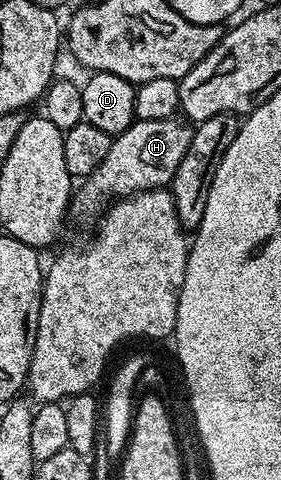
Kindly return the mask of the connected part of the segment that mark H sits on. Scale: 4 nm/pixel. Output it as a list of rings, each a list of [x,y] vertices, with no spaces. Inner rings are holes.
[[[181,118],[134,119],[127,131],[113,137],[113,145],[111,150],[107,150],[107,158],[103,158],[103,162],[90,176],[84,177],[82,184],[85,185],[82,188],[80,185],[72,193],[72,215],[75,214],[83,223],[92,225],[115,198],[172,185],[175,170],[179,170],[179,162],[183,162],[183,154],[187,154],[192,137],[193,128]]]

